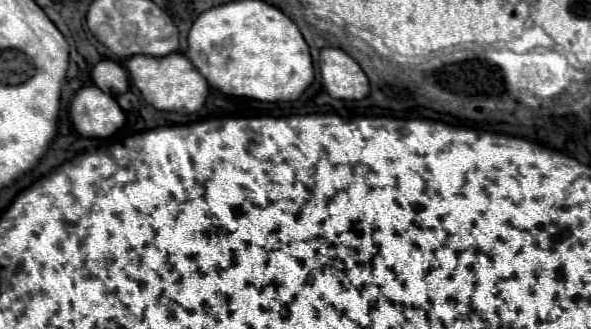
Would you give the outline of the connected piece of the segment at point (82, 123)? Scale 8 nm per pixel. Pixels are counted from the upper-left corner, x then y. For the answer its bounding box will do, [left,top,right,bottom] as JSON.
[70,85,126,137]

